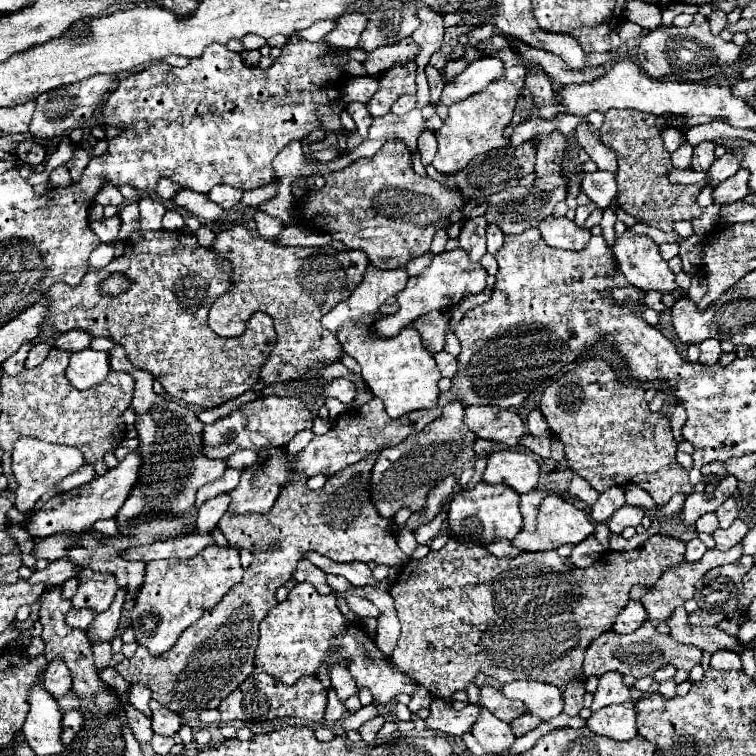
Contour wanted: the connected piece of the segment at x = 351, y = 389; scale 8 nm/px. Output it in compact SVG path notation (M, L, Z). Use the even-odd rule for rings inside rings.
M333 379L329 385L325 385L325 391L323 391L323 395L335 397L335 399L339 399L341 403L353 401L355 393L357 393L355 383L349 381L349 379Z

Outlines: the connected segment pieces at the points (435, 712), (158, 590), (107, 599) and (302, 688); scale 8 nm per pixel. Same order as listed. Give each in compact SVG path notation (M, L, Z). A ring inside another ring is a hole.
M433 699L431 715L427 717L425 723L429 729L443 731L449 737L461 737L475 725L481 709L483 709L481 705L469 703L461 711L455 711L451 703L437 703L437 699Z
M211 545L205 547L203 553L191 559L163 559L163 561L149 561L147 563L147 573L145 573L145 583L141 585L135 605L131 611L131 629L135 631L135 643L145 647L151 655L161 655L167 649L175 645L179 635L193 623L197 621L207 609L215 607L221 597L241 581L243 577L243 567L239 561L239 551L233 547L219 547Z
M83 569L79 579L79 589L73 595L71 603L75 609L87 607L97 613L103 613L109 609L109 603L113 603L115 591L117 591L117 583L113 575Z
M253 671L253 675L249 675L249 679L241 683L241 687L237 687L237 691L231 691L221 701L219 713L221 721L233 721L233 719L267 721L275 717L299 717L321 723L325 707L327 707L327 689L321 685L317 677L305 677L293 687L285 687L283 683L277 683L277 679L265 675L263 671Z

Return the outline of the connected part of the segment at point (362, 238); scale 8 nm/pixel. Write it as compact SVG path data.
M395 139L387 141L373 157L325 173L325 187L307 197L299 213L309 227L343 241L347 249L365 251L377 269L395 269L427 253L433 235L445 229L451 213L461 211L463 205L459 191L431 177L419 177L411 167L409 149Z

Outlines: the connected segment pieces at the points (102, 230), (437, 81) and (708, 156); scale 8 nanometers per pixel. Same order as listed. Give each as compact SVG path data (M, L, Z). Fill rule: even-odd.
M119 215L111 217L111 219L101 219L101 221L93 221L91 223L91 229L99 235L99 239L103 243L111 243L117 239L119 235L119 229L121 229L121 219Z
M427 65L425 67L425 73L427 73L427 81L429 81L429 89L431 89L431 103L433 103L433 99L439 99L439 95L441 95L441 87L443 87L443 83L441 83L441 75L439 75L439 71L433 67L433 65Z
M703 141L693 151L691 169L695 169L695 171L709 171L713 161L715 161L715 143L713 141Z

